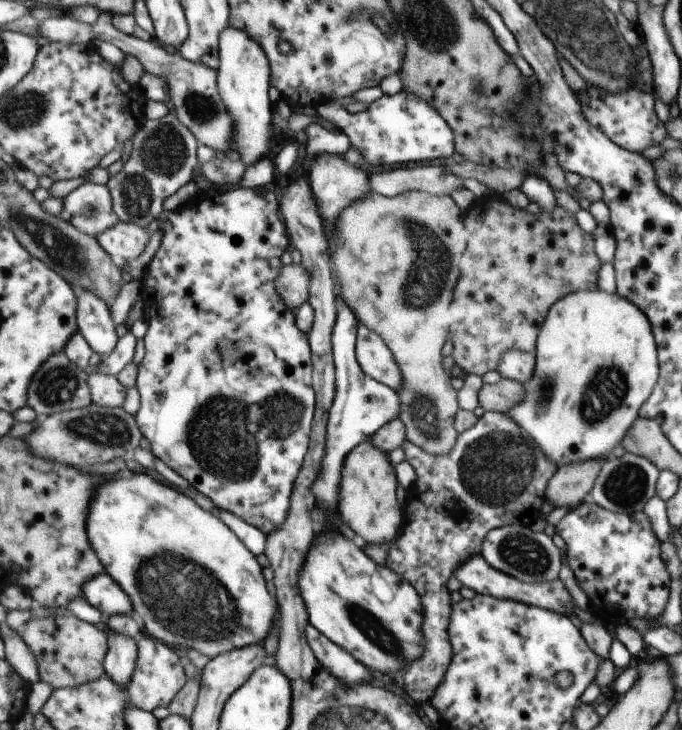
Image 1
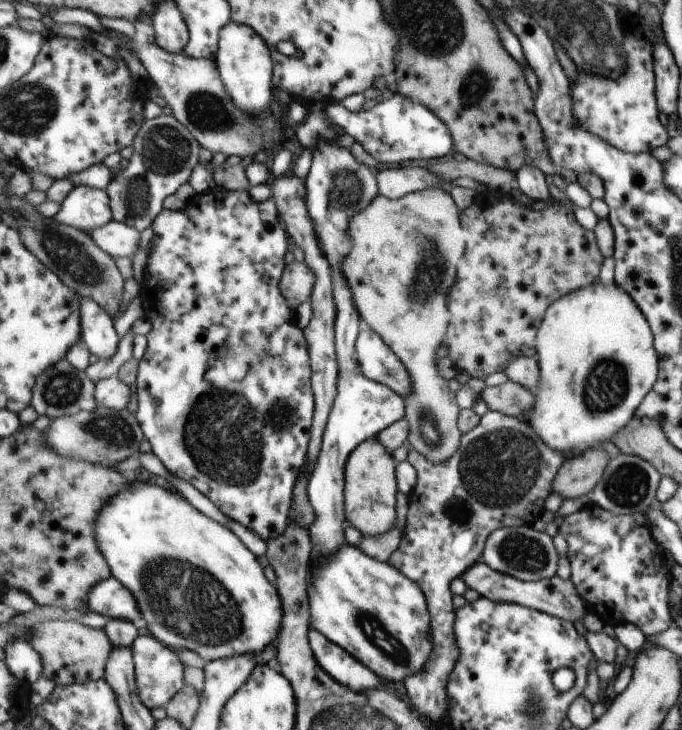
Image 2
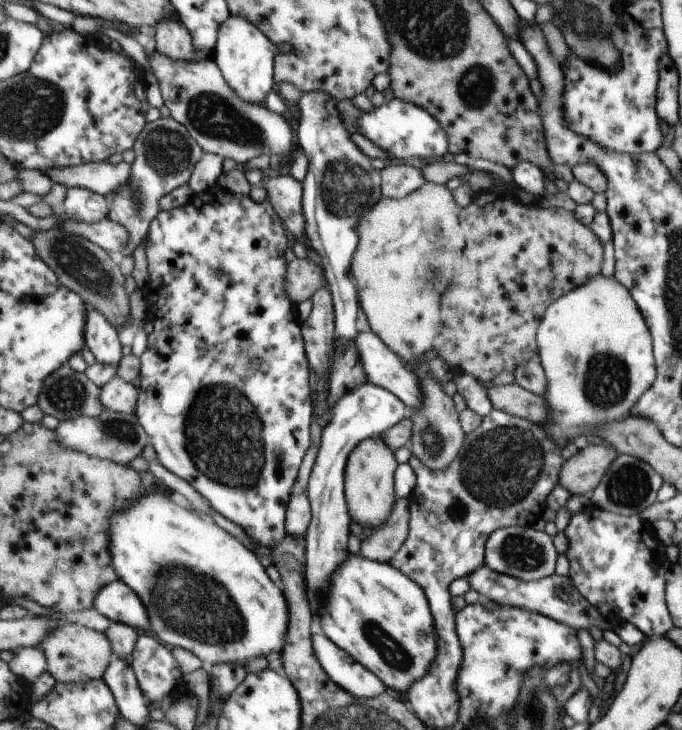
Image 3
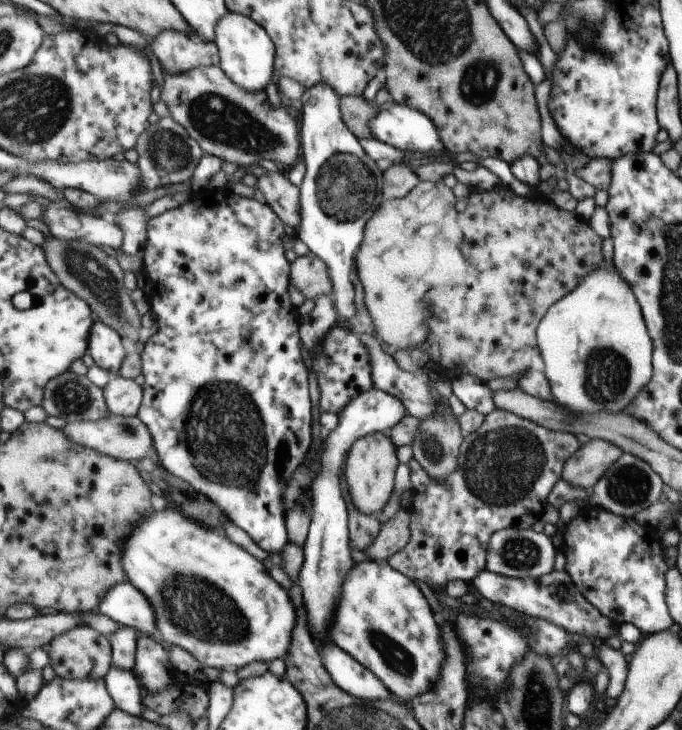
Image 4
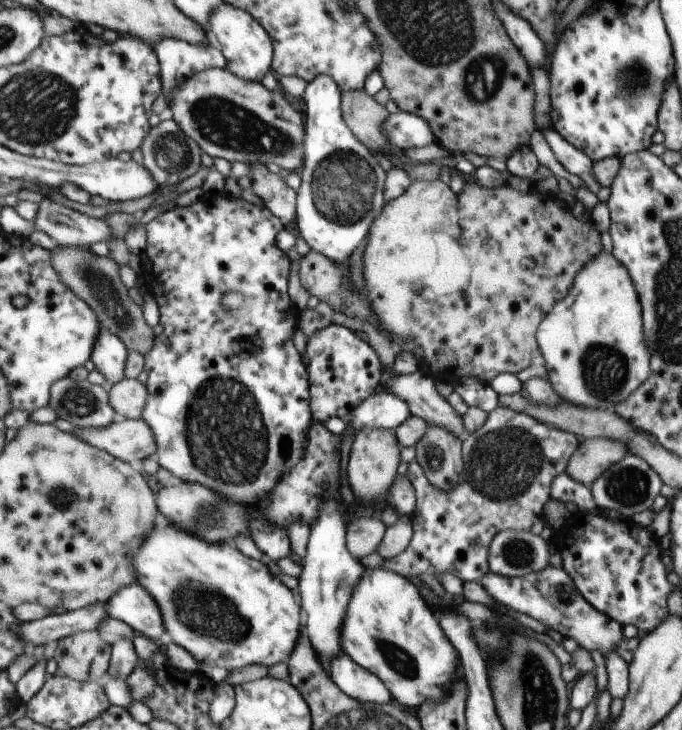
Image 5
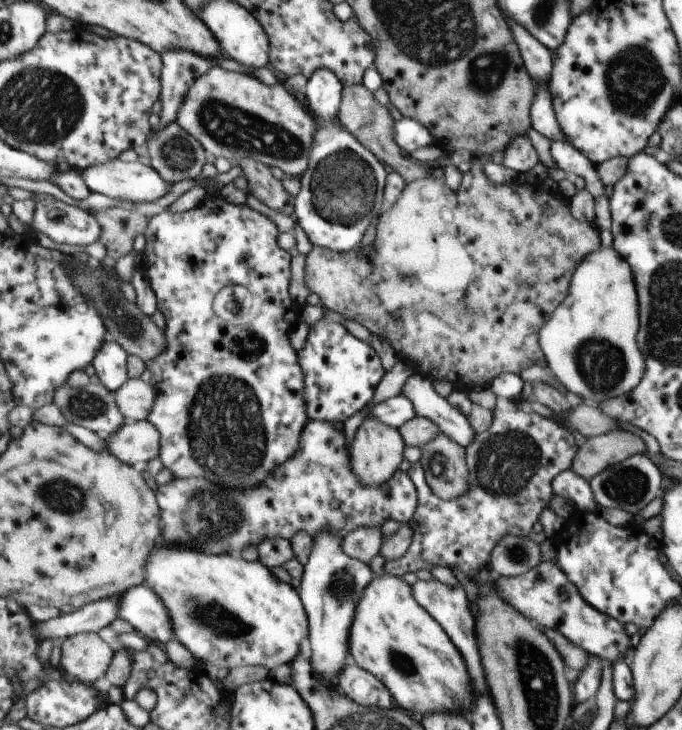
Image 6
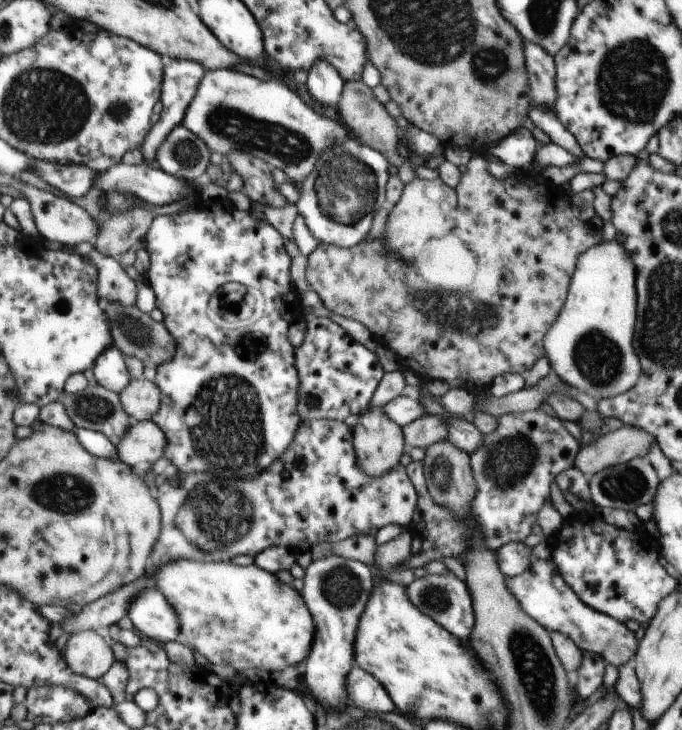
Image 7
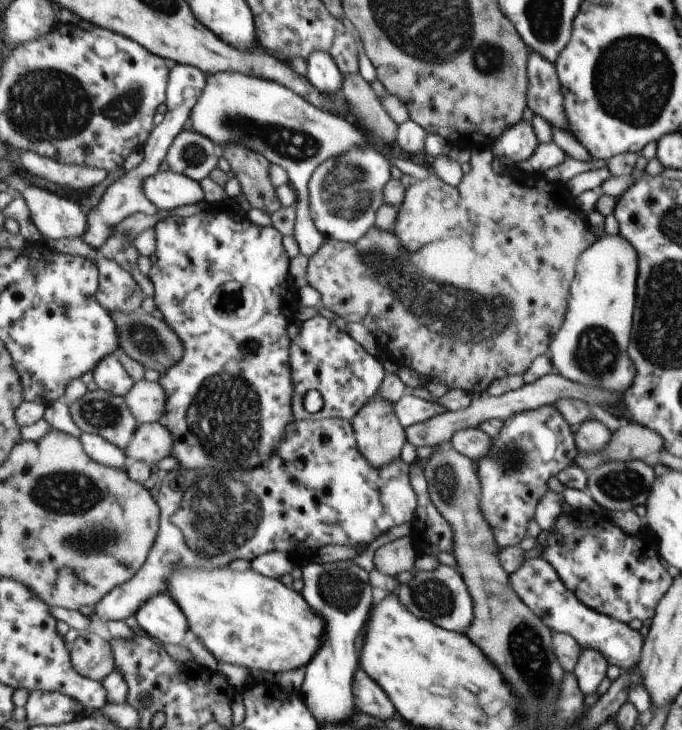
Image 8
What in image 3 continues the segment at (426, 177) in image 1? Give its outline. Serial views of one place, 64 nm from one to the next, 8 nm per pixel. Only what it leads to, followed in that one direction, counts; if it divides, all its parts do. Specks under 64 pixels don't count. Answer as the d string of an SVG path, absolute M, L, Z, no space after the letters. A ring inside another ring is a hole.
M392 163L380 171L380 176L383 196L393 199L404 198L427 181L420 169L403 163Z

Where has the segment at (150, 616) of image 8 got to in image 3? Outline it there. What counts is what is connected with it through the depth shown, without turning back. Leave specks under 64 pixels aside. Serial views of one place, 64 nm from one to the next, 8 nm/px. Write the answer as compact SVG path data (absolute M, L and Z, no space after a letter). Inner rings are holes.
M124 581L113 582L98 597L96 609L114 622L129 624L139 630L150 630L152 620L140 594Z

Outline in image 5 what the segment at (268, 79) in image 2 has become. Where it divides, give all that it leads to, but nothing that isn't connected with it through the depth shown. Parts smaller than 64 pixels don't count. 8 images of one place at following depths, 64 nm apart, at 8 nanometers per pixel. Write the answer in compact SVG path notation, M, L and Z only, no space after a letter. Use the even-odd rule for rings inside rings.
M224 2L220 10L212 16L209 25L215 41L222 47L228 58L228 69L234 74L250 80L250 82L262 82L262 78L272 72L273 55L275 46L268 30L260 23L257 17L252 16L244 8L238 8L230 2Z

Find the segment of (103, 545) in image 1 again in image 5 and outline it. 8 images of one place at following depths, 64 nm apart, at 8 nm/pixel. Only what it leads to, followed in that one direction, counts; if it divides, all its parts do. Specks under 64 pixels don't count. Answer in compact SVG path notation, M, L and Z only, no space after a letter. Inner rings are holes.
M161 520L156 525L156 528L154 528L154 532L150 532L150 536L146 536L146 540L142 543L142 550L138 552L138 556L134 556L134 568L138 572L138 583L144 586L146 590L150 590L150 594L158 600L158 604L160 604L160 608L164 612L164 620L166 620L166 628L168 628L167 633L173 641L187 648L200 662L216 664L219 667L226 668L230 673L236 672L240 668L246 668L246 666L252 666L253 664L262 664L270 667L280 662L287 663L290 655L296 650L294 642L296 642L298 632L300 632L300 608L294 602L292 592L284 584L280 584L280 579L274 578L262 562L246 556L237 547L231 544L224 544L224 542L222 544L210 544L208 540L178 528L174 522L172 524L166 524L166 522L168 520L164 520L164 522Z

